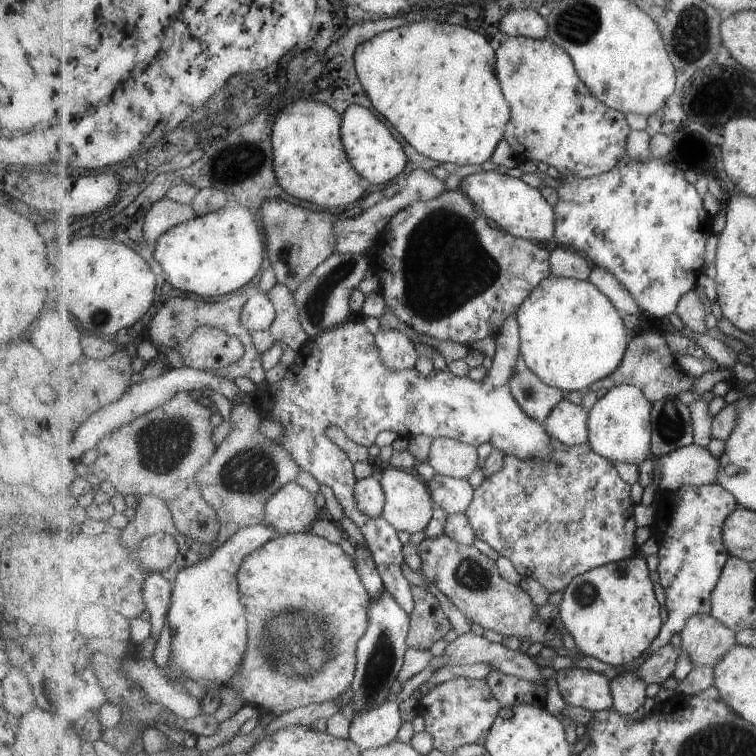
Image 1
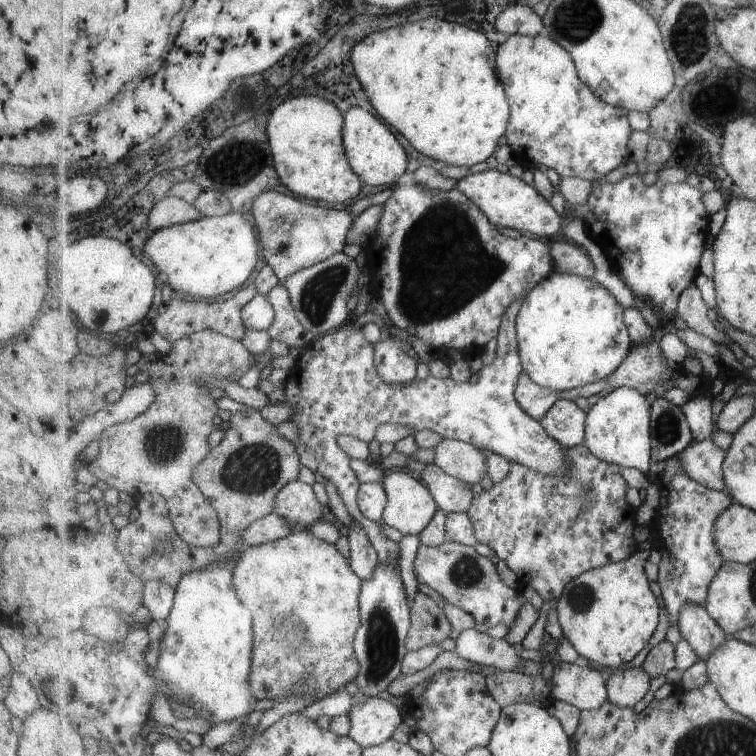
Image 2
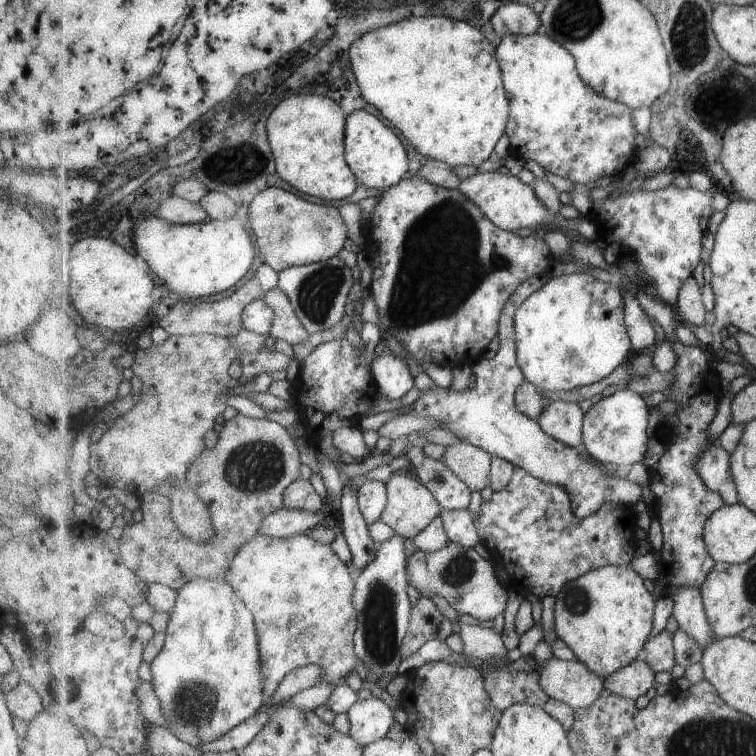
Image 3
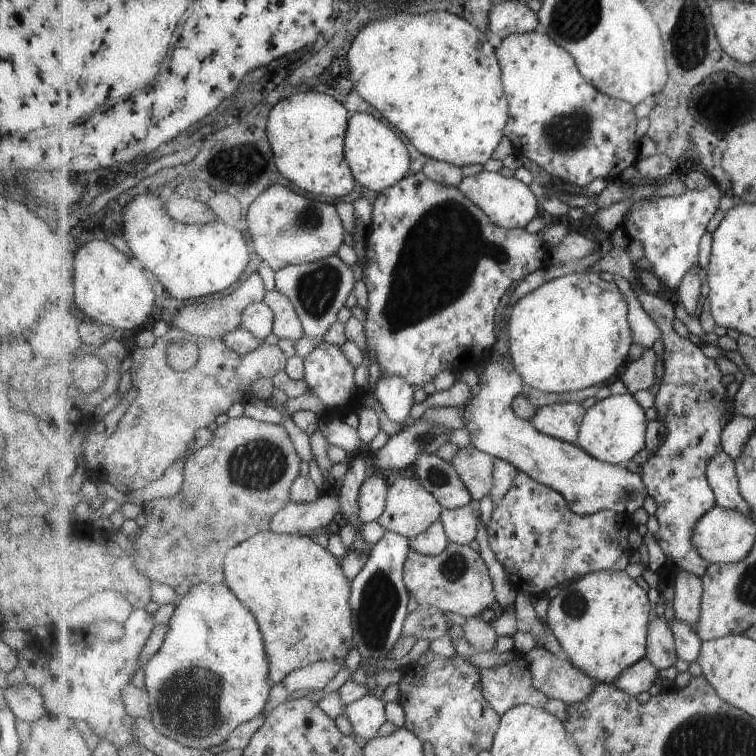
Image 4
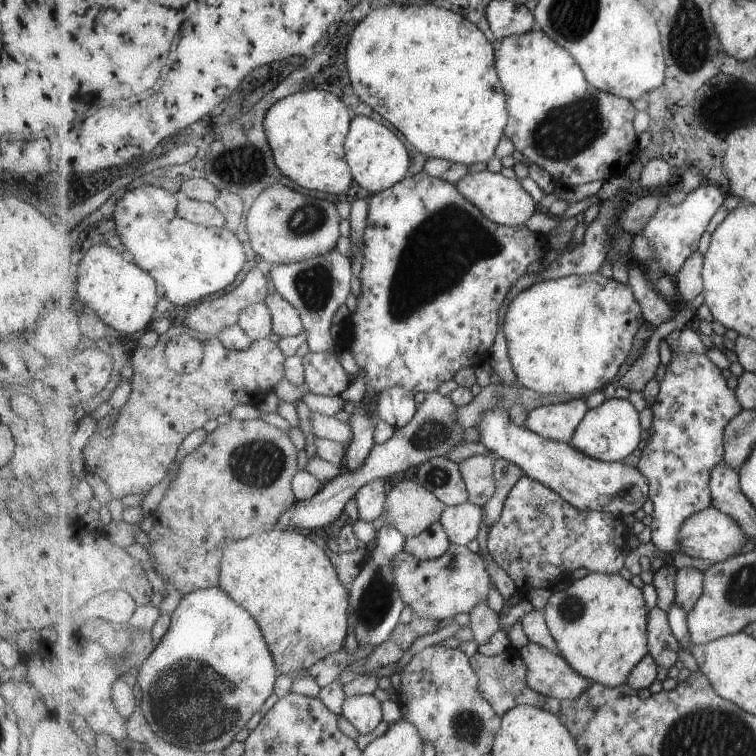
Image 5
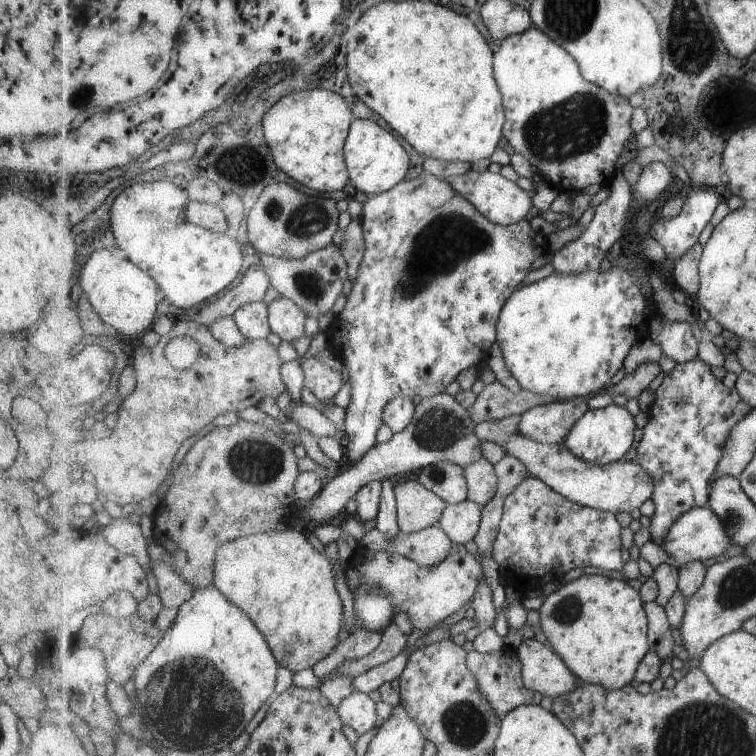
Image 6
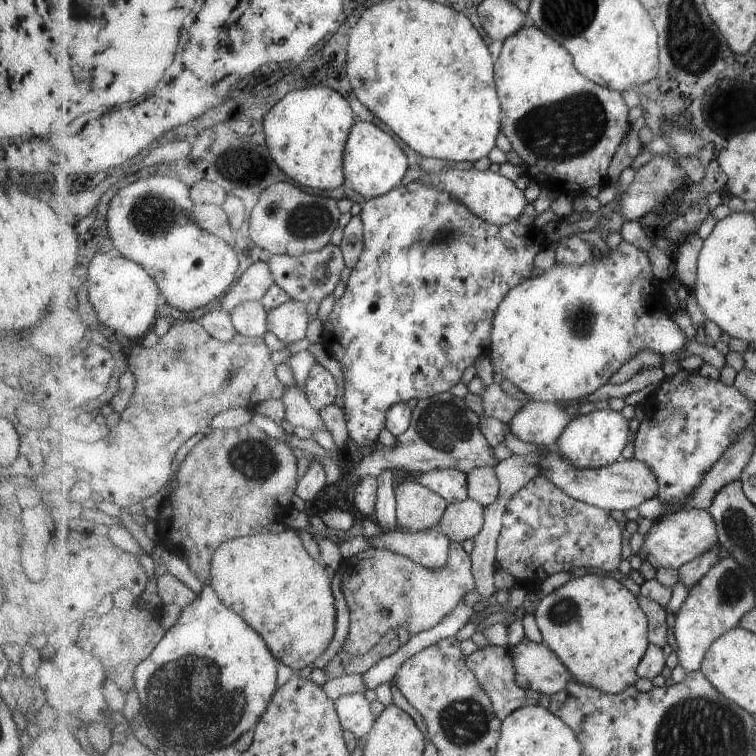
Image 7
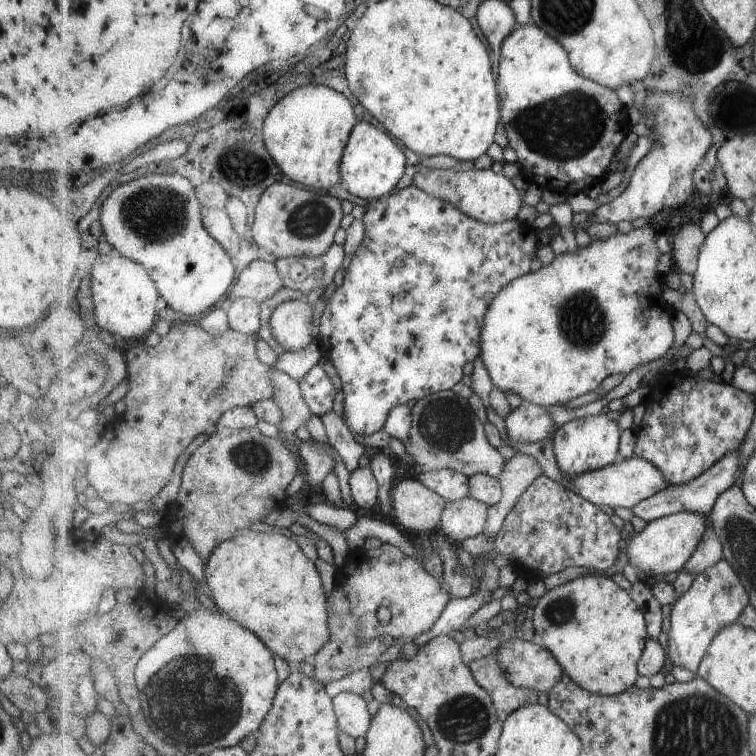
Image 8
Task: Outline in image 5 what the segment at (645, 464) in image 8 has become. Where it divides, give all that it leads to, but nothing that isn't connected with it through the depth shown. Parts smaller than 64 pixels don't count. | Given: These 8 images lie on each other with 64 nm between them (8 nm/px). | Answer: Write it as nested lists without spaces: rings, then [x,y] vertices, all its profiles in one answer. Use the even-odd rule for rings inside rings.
[[[505,409],[489,411],[478,425],[482,430],[481,443],[499,458],[514,462],[527,475],[558,492],[581,510],[607,511],[627,516],[641,510],[650,498],[650,480],[636,465],[627,462],[606,463],[587,456],[570,443],[552,441],[535,434],[531,429],[517,426]]]

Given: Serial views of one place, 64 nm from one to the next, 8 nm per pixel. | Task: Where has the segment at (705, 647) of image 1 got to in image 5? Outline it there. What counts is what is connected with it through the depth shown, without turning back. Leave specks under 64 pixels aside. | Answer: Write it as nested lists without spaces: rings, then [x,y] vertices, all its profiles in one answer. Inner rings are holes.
[[[681,567],[676,574],[676,602],[687,612],[704,591],[704,572],[694,567]]]

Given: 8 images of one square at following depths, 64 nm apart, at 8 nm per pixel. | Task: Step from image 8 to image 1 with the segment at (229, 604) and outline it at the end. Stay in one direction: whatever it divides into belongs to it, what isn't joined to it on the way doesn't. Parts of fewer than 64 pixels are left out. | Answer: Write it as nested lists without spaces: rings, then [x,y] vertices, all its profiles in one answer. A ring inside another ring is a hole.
[[[310,530],[301,531],[300,533],[291,533],[277,537],[269,541],[259,550],[253,551],[243,562],[237,575],[237,582],[243,594],[243,604],[247,606],[251,614],[251,643],[248,644],[248,651],[240,667],[240,673],[232,681],[234,686],[233,692],[241,696],[246,704],[254,704],[260,712],[281,711],[288,713],[297,707],[306,707],[312,704],[322,703],[331,699],[340,697],[349,686],[352,686],[357,669],[358,656],[357,645],[361,637],[366,635],[368,629],[368,610],[370,605],[370,591],[367,590],[361,575],[358,573],[356,563],[352,556],[343,552],[339,544],[329,542],[326,538],[313,534]]]

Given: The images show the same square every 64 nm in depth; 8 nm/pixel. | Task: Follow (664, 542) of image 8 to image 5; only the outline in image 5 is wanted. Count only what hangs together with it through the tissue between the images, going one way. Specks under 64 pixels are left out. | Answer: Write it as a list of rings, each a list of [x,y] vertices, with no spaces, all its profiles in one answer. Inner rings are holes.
[[[713,505],[687,518],[680,530],[680,552],[693,558],[703,558],[718,563],[739,554],[739,548],[747,537],[730,515],[717,510]]]

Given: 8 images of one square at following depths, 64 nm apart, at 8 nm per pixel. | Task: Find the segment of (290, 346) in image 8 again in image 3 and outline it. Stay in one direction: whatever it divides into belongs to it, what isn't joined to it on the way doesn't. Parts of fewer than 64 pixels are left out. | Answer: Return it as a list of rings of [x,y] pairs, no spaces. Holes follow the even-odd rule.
[[[278,286],[271,289],[263,297],[264,301],[275,311],[276,317],[271,329],[271,336],[280,338],[287,343],[299,344],[309,338],[310,332],[299,320],[291,299]]]

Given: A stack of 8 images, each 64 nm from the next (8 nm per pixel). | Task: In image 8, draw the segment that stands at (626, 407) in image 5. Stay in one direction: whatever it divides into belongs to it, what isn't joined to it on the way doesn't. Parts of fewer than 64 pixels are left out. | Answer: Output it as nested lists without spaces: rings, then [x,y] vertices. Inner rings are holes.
[[[597,414],[592,417],[573,419],[560,426],[554,434],[554,453],[562,473],[578,477],[583,473],[601,470],[612,465],[619,457],[621,428],[616,422],[616,414]]]

